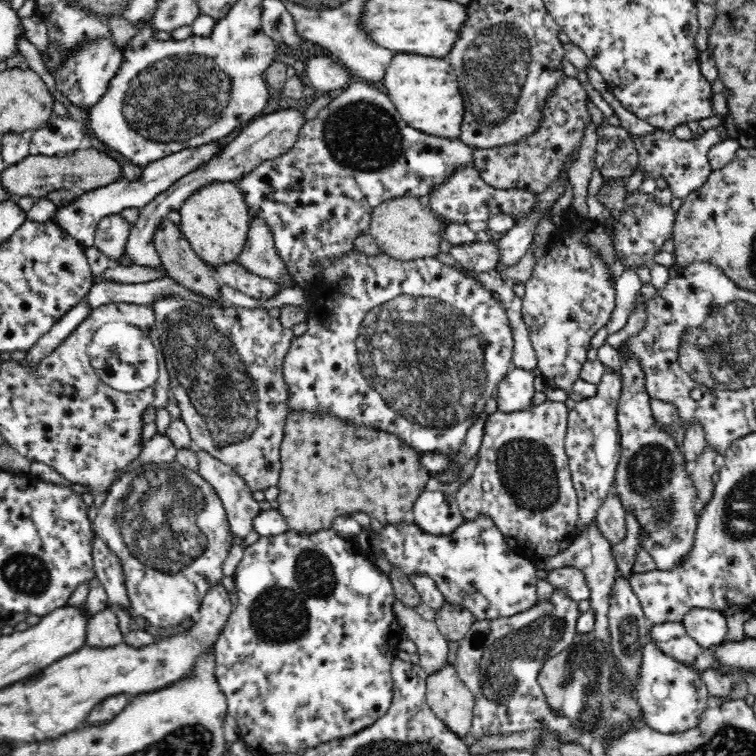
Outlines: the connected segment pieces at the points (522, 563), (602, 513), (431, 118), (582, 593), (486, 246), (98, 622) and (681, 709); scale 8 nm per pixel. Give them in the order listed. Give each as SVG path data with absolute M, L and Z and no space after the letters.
M478 516L476 520L464 520L454 532L444 536L434 536L414 525L401 523L384 525L375 537L370 539L371 546L381 551L391 565L399 568L404 576L412 579L416 574L423 574L434 580L438 590L444 595L445 602L467 608L476 621L494 620L517 615L532 608L538 602L536 594L537 568L526 557L515 553L507 547L502 533L493 520L487 516Z
M612 487L606 500L604 500L604 504L600 504L598 516L596 516L598 530L612 545L618 544L626 538L626 520L624 516L626 516L626 509Z
M395 53L382 84L400 116L412 127L429 135L458 139L464 116L463 98L456 73L445 58Z
M556 568L550 571L545 579L552 584L554 590L564 589L564 593L577 603L589 598L590 587L585 581L584 573L578 568Z
M475 241L465 246L452 245L450 254L461 267L475 272L494 272L500 263L500 250L494 241Z
M107 606L104 610L93 614L88 619L86 625L86 645L94 648L110 648L124 642L114 607Z
M653 640L643 650L639 678L636 696L644 725L657 732L682 733L697 728L704 712L711 706L710 694L698 671L664 654Z

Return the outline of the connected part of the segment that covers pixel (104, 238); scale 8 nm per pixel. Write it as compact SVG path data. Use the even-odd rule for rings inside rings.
M120 214L104 216L98 224L93 246L115 264L116 260L126 253L126 242L128 242L130 232L130 224Z

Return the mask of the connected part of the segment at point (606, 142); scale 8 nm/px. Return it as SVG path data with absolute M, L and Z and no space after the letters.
M602 122L597 127L595 168L603 177L630 177L638 166L638 151L632 135L621 126Z

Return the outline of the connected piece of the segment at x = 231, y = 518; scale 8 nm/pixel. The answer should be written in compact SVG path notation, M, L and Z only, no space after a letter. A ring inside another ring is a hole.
M196 449L195 453L199 460L198 473L221 500L232 536L237 540L244 539L248 532L252 532L254 517L261 511L252 495L253 490L228 464L202 449Z

